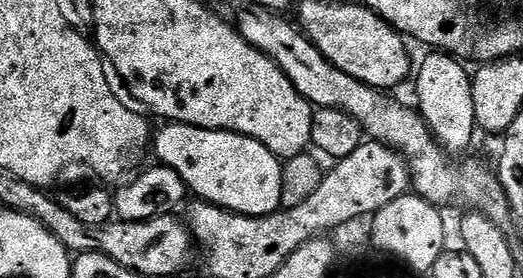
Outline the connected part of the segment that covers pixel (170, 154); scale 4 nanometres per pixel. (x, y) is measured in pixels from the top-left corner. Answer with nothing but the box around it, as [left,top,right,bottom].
[154,122,282,216]

